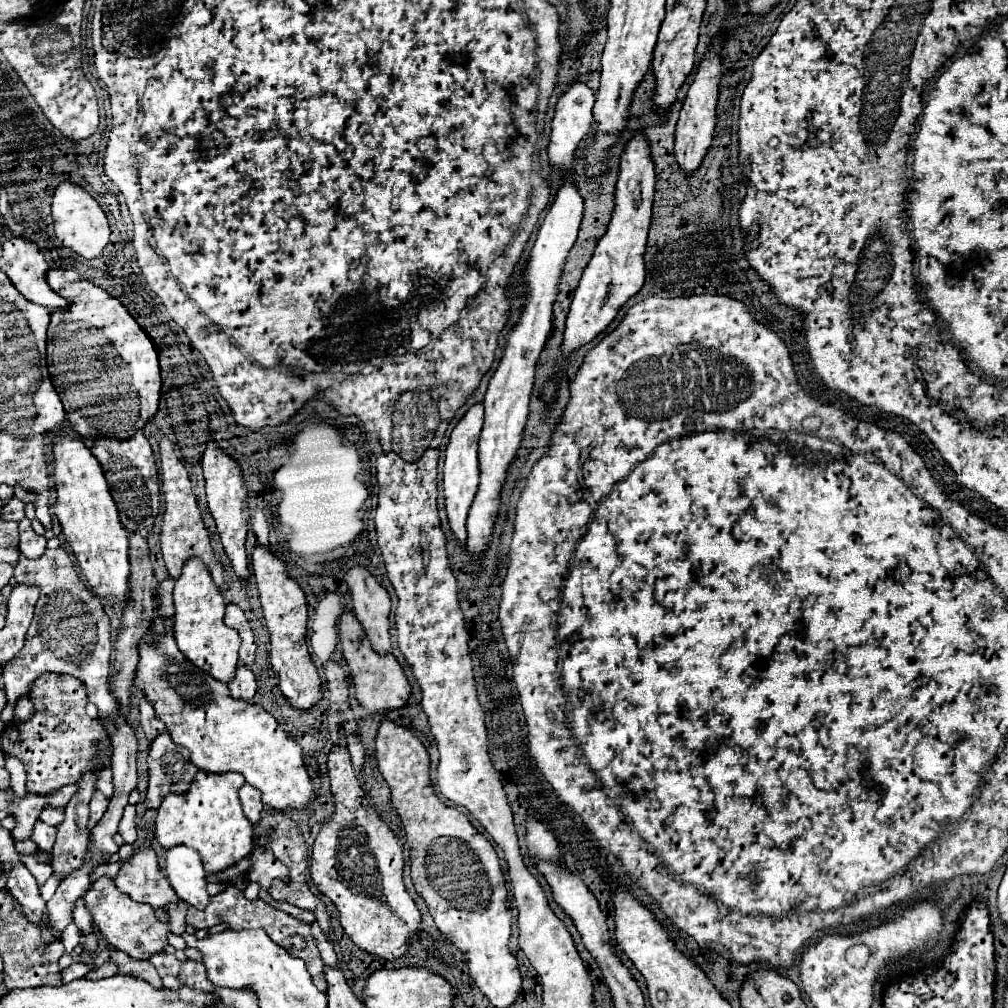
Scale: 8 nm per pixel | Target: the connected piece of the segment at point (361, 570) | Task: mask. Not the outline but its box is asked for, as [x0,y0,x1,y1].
[345,565,391,655]

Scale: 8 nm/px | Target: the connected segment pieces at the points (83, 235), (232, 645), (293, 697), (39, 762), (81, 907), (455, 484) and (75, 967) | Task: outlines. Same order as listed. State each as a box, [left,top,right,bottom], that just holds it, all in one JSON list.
[[51,181,109,259],[173,557,239,683],[251,545,321,709],[1,673,111,795],[73,899,93,933],[443,403,483,545],[61,963,89,983]]

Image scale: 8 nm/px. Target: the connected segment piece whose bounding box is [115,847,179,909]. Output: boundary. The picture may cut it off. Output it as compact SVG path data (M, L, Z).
M151 847L137 851L125 861L119 875L115 877L115 885L121 887L121 891L133 901L149 903L153 909L179 901L173 887L161 873L157 855Z

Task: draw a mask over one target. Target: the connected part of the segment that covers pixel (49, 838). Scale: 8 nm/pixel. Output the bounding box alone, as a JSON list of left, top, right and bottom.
[31,819,55,851]

